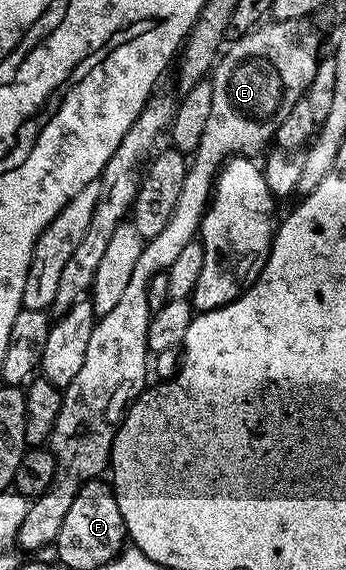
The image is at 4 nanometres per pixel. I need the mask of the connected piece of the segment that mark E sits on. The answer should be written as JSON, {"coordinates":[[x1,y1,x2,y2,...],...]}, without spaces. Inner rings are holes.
{"coordinates":[[264,22,239,40,232,42,216,58,209,75,213,85,213,105,210,106,209,121,205,121,205,133,201,136,201,145,193,152,193,158,190,160,185,185,181,185,181,197,177,197,177,209,173,209,169,225,165,225,165,229,161,229,157,237,144,242,141,258,137,260,137,265,129,277,129,285,117,300,117,305,113,305,110,313,98,316,93,333,89,333,89,345,85,349,85,365,81,365,81,370,77,372,77,377,73,377,71,384,62,388,61,413,57,417,57,425,49,440,49,450,55,454,55,481,44,495,30,504,28,513,21,522,17,543,25,550,39,551,46,543,47,546,54,544,57,533,61,533,61,521,65,521,65,513,69,513,69,505,73,505,73,497,79,492,79,488,91,479,100,478,108,470,111,446,124,417,127,416,127,408,148,386,147,333,153,314,147,300,149,281,153,281,157,273,171,267,173,261,177,261,178,255,185,250,185,245,189,245,196,238,199,225,203,222,203,212,207,210,207,204,213,194,213,184,219,168,236,155,251,157,256,154,254,151,261,150,266,143,270,144,277,133,277,125,285,121,285,113,293,109,298,99,306,96,319,68,321,56,319,56,318,37,311,31,302,35,299,30,301,27,298,23]]}

